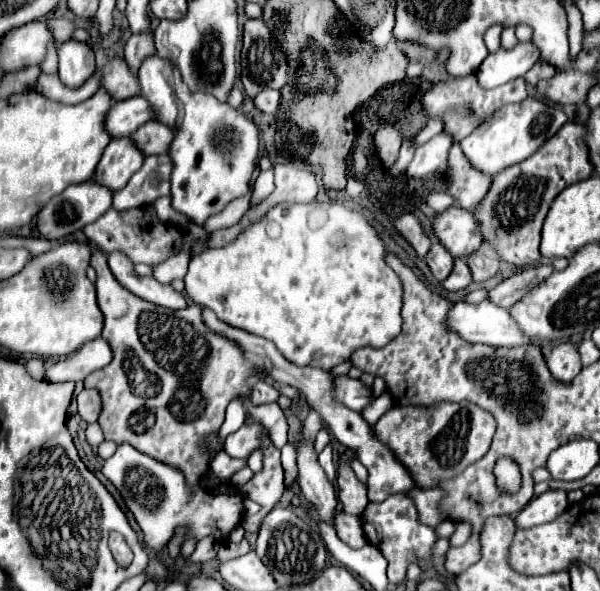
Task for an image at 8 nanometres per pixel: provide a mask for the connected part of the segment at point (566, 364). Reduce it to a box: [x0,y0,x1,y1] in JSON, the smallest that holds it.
[547,342,583,382]

